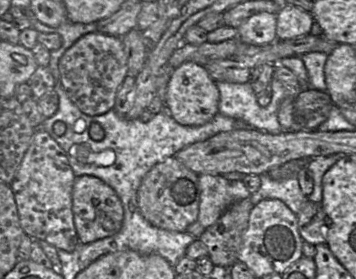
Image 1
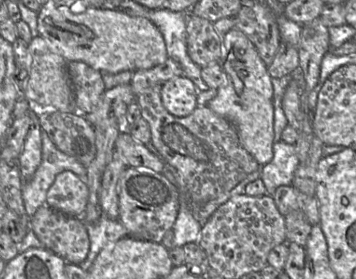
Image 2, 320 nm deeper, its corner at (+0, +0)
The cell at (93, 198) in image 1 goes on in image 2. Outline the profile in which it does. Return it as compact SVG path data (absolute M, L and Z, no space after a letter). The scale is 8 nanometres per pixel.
M74 172L59 173L47 191L46 204L68 216L81 217L85 212L89 190Z

